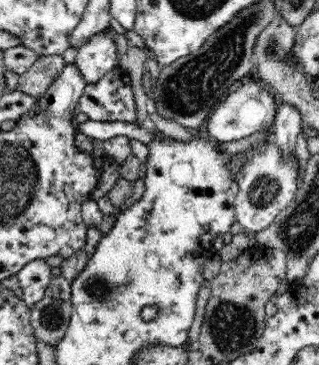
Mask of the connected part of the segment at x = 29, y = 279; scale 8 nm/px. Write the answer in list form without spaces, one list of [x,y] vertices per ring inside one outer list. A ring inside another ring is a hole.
[[[41,257],[28,262],[16,274],[24,293],[23,300],[29,305],[29,308],[32,308],[35,301],[44,296],[45,287],[52,278],[51,269],[52,267],[49,266],[47,259]]]

